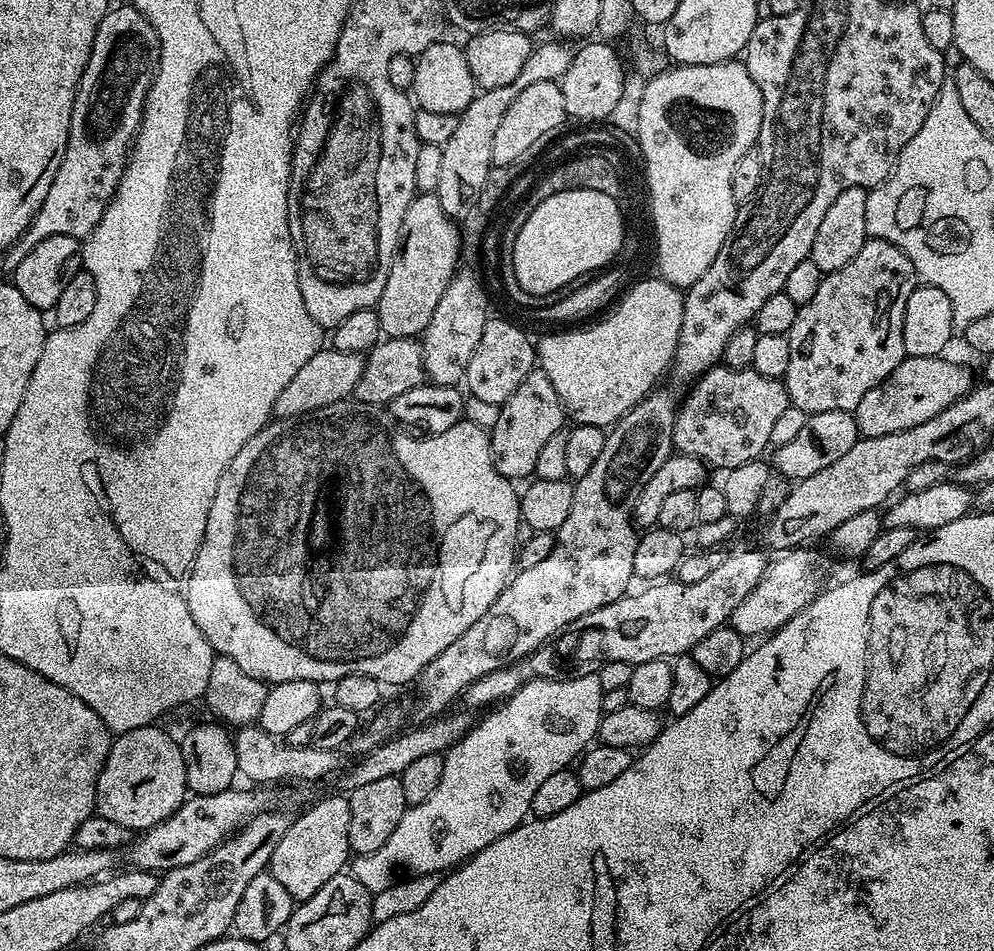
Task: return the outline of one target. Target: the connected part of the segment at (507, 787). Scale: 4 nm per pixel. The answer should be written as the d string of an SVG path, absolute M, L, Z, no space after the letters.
M597 675L587 676L586 678L574 678L573 680L535 680L519 688L509 700L493 707L487 714L481 715L484 717L481 720L477 719L472 727L468 729L466 735L453 748L449 748L447 752L443 753L442 778L438 781L438 787L434 790L434 794L430 794L430 798L426 798L426 802L418 802L409 806L406 814L402 814L398 827L390 833L389 840L379 850L374 850L374 854L356 856L351 861L350 874L354 878L358 878L358 882L362 882L362 886L366 886L368 892L375 894L386 890L386 886L394 886L398 881L406 880L410 876L436 876L437 874L447 873L449 870L463 864L465 860L469 860L471 856L478 855L482 849L490 846L490 842L502 838L502 834L510 834L510 830L514 830L518 825L525 823L529 819L532 803L534 802L534 794L542 787L542 781L545 778L550 778L550 774L555 774L558 770L569 767L597 739L600 730L600 718L605 713L602 706L604 693Z

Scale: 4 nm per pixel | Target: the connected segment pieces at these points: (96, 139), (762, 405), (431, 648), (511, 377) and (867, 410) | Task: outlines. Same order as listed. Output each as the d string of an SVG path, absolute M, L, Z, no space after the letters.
M131 3L109 8L108 12L102 18L102 22L98 26L98 34L94 38L94 46L90 50L90 58L86 62L86 70L80 79L80 85L76 91L74 98L74 106L72 107L72 117L70 118L70 130L68 131L68 141L66 142L66 150L62 154L62 162L58 166L58 174L54 174L54 182L50 182L50 190L46 190L46 198L42 202L42 206L36 212L36 217L30 222L30 226L25 232L18 237L3 253L2 260L8 263L8 268L15 270L18 262L22 262L22 258L26 258L26 254L30 254L30 250L34 250L34 246L38 246L38 242L42 242L51 236L74 236L77 238L87 238L87 236L96 230L104 218L104 211L109 208L112 203L112 196L120 187L120 177L125 175L128 158L134 148L136 133L140 131L144 122L144 103L152 91L152 80L157 74L160 67L160 34L154 30L154 26L150 22L146 22L143 11L133 6Z
M714 367L691 385L681 399L680 407L676 409L673 449L681 456L693 456L705 466L719 470L759 460L765 455L764 451L769 451L773 443L772 435L784 411L789 411L789 408L788 392L784 389L783 379L766 378L752 367Z
M355 398L339 400L330 406L322 406L322 410L308 412L305 416L273 419L262 431L254 434L254 438L250 438L250 442L246 442L246 446L242 446L242 450L238 450L238 454L234 454L234 462L230 462L230 466L226 466L222 478L218 478L218 490L214 494L214 502L210 502L210 518L206 518L206 534L202 538L202 546L186 577L184 597L190 606L190 614L194 618L194 622L198 622L198 630L202 630L202 634L210 642L213 653L232 658L234 662L238 662L238 666L246 674L263 680L268 686L291 680L335 682L346 674L366 674L370 678L380 681L384 686L408 684L411 680L413 683L427 664L434 662L434 658L438 658L438 654L442 654L442 650L446 650L446 646L451 646L457 638L462 638L462 634L466 634L466 630L470 630L470 626L474 626L474 622L478 622L478 618L482 618L482 614L486 614L486 610L490 610L490 606L494 606L494 598L498 598L498 594L502 594L502 590L512 579L514 569L518 564L518 545L515 542L515 534L520 522L520 498L517 485L513 481L507 480L502 474L498 474L492 461L492 441L485 429L479 428L474 422L465 418L454 426L450 426L450 430L445 432L419 436L402 430L401 425L396 423L396 419L392 417L392 413L387 407L379 404L363 404L361 400Z
M489 318L482 330L482 339L478 342L478 350L474 350L474 354L464 371L463 383L468 384L467 395L474 398L483 398L485 402L504 404L506 398L510 398L510 394L514 394L514 390L518 390L518 386L522 386L522 382L533 372L537 364L538 348L534 340L531 340L518 325L511 324L508 320Z
M943 355L926 358L905 356L904 361L882 384L874 386L874 390L869 390L866 398L858 402L854 415L861 436L898 434L898 430L922 426L922 422L934 418L934 414L942 414L946 406L972 391L974 379L972 380L971 370L955 364L952 360L944 359L948 358Z

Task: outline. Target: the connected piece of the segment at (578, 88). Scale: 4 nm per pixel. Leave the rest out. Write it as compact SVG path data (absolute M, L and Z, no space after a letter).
M596 38L584 42L572 53L570 70L558 81L569 117L576 120L604 120L620 104L624 96L624 64L611 43Z

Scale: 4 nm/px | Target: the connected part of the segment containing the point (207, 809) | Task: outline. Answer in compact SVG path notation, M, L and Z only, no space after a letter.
M233 786L227 792L193 795L185 799L184 805L170 818L158 822L153 828L143 829L133 839L126 849L129 865L140 868L144 872L163 874L171 868L190 866L190 862L198 862L210 850L214 850L229 839L233 832L247 821L257 816L265 807L264 800L256 792L239 792L239 787Z

